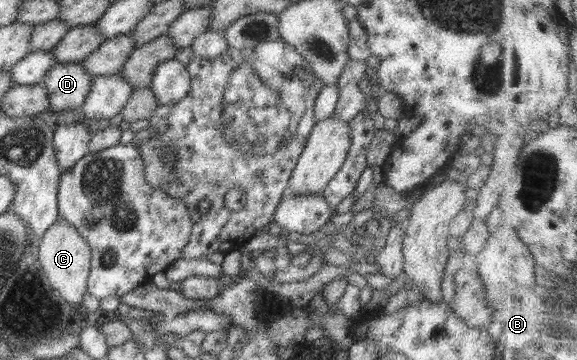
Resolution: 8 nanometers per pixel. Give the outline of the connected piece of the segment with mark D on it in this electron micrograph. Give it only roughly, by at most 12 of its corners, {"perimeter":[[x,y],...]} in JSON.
{"perimeter":[[77,63],[43,78],[50,109],[79,112],[92,79]]}

